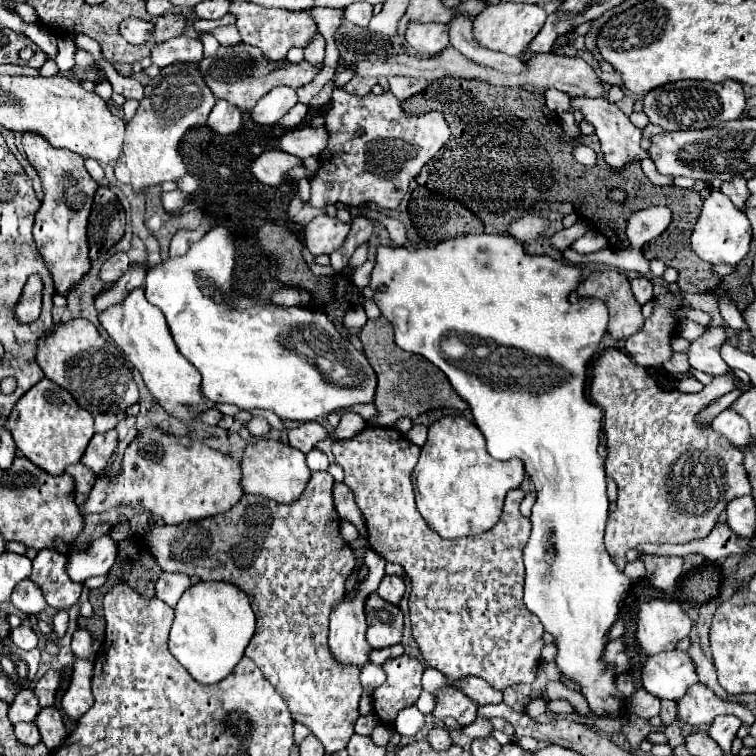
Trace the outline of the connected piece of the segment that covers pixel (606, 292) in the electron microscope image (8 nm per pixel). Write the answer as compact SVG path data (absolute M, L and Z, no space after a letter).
M618 270L592 272L588 278L584 278L578 284L576 292L572 294L572 300L578 300L580 296L604 298L610 312L608 334L614 340L632 336L644 324L640 304L634 300L632 290L630 290L630 280L626 278L626 274Z

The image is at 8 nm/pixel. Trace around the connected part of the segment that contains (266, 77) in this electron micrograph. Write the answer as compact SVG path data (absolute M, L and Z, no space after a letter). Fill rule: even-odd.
M238 44L232 48L224 48L220 46L220 50L216 52L216 56L212 56L212 60L216 64L204 64L200 62L202 74L206 76L206 84L208 88L214 92L216 98L228 100L230 104L234 104L240 110L252 110L256 106L256 102L268 94L272 88L276 86L290 86L290 88L300 88L304 84L308 84L320 70L322 64L318 64L318 68L314 68L312 64L300 62L300 64L290 64L288 60L280 60L280 62L270 62L270 60L262 60L262 52L258 52L258 48L248 46L248 44ZM282 64L286 64L288 68L280 68Z

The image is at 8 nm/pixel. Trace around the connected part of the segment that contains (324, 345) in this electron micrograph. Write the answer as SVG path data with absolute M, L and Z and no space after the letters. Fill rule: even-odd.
M218 224L198 242L194 242L184 256L168 258L166 262L148 270L146 276L146 298L164 312L176 346L180 346L180 352L202 374L202 394L212 404L228 402L240 410L262 408L274 412L280 420L294 422L312 422L338 408L370 404L376 392L376 374L366 356L360 354L322 312L274 304L262 306L232 292L228 278L232 278L234 258L234 238L226 226ZM196 276L216 282L216 288L228 296L228 304L214 304L206 294L202 294Z

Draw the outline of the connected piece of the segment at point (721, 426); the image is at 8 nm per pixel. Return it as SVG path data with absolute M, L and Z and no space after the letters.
M732 408L722 410L722 412L714 418L712 428L714 428L716 432L720 432L722 436L730 438L730 442L736 444L738 448L742 448L742 444L746 444L746 440L750 438L750 428L748 428L746 420L744 420L738 412L734 412Z

